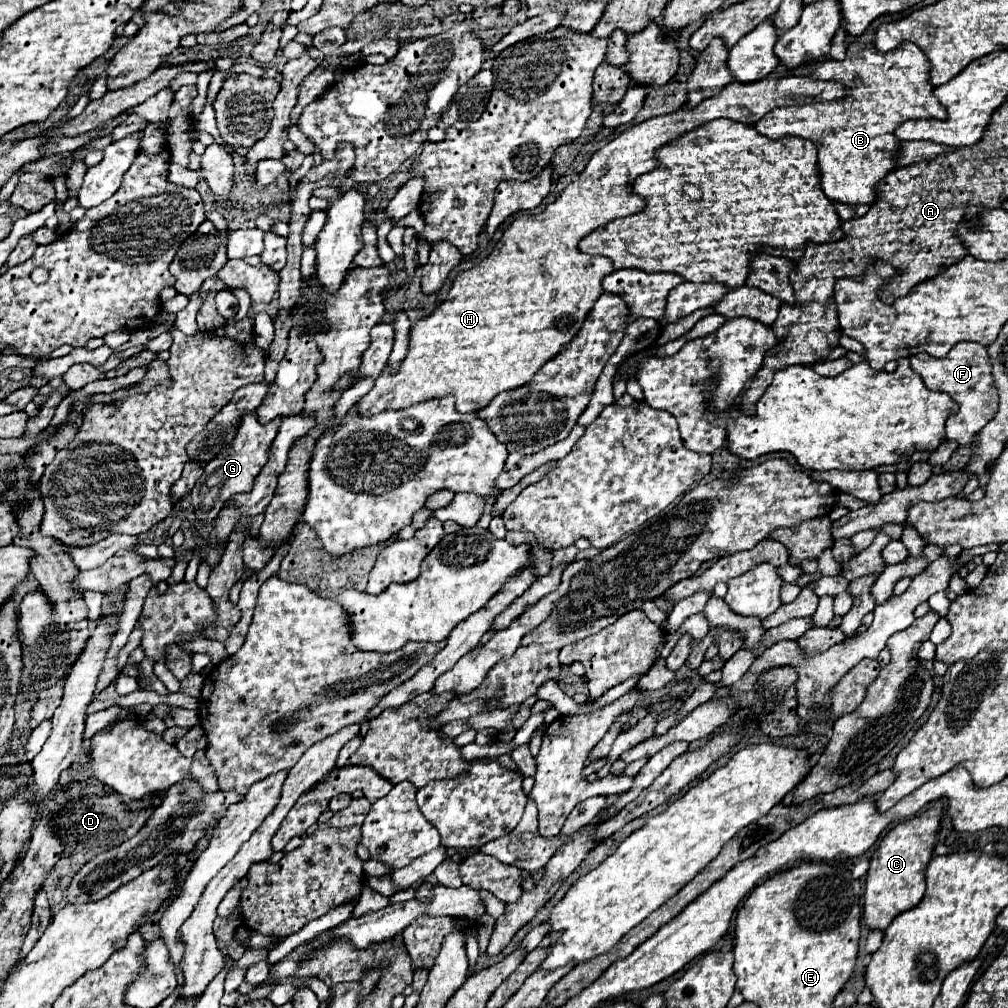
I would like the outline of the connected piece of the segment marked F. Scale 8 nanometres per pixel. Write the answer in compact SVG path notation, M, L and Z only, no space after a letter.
M959 342L947 354L947 358L933 358L919 352L909 358L913 372L917 372L929 390L947 392L959 406L955 414L949 414L945 422L945 436L949 442L969 446L973 436L995 416L997 412L997 390L993 388L991 364L987 350L977 342Z

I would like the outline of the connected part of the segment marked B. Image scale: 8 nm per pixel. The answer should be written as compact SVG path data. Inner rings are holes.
M911 42L895 50L877 52L861 44L849 44L843 60L823 58L805 66L807 76L815 80L835 80L845 88L841 100L813 102L797 108L777 108L765 114L755 130L767 138L799 136L817 146L817 170L821 190L829 200L843 204L871 204L875 186L893 170L893 152L899 140L893 136L897 124L911 118L945 118L929 84L929 60Z

